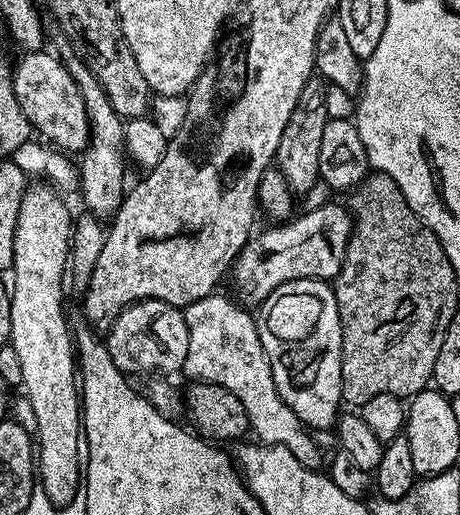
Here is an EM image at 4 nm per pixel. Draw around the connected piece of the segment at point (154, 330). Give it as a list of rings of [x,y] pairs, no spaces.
[[[149,298],[143,302],[133,302],[120,316],[110,325],[104,338],[106,350],[112,356],[112,364],[120,368],[123,374],[150,374],[149,376],[174,376],[182,370],[184,360],[188,356],[188,324],[185,313],[179,307],[172,304],[164,304],[155,298]]]

